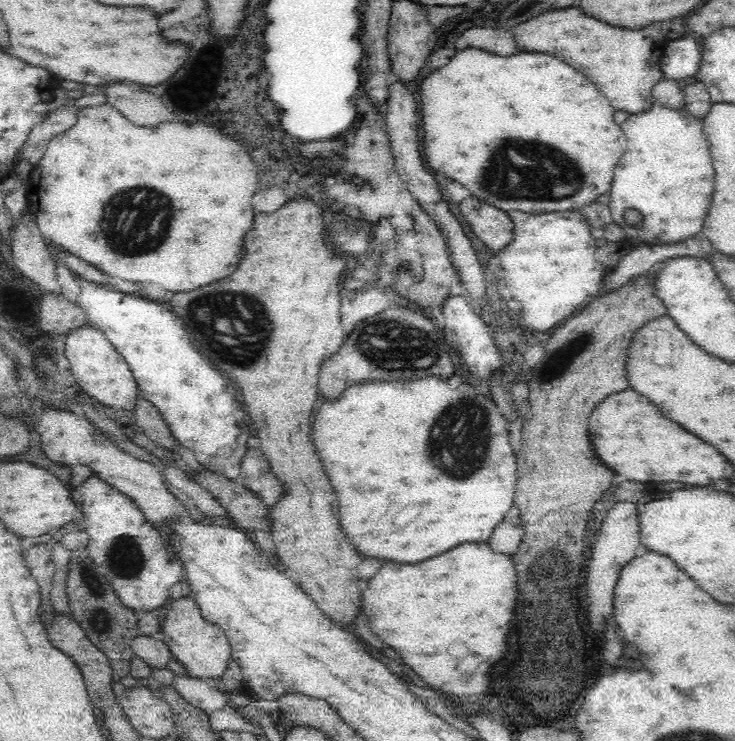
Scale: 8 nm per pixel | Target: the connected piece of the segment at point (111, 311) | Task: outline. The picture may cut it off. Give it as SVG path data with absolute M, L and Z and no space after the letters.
M74 274L74 280L80 288L80 292L77 296L77 305L82 308L82 310L87 314L87 324L99 331L102 331L108 340L116 347L116 350L124 357L124 360L129 364L130 370L133 372L135 381L139 386L139 390L144 393L146 400L149 400L159 411L167 422L168 428L171 430L173 437L179 442L181 446L184 446L190 450L194 450L195 457L198 462L205 466L206 470L212 471L213 473L218 473L219 475L229 478L231 481L239 481L241 476L241 462L243 457L246 455L246 439L249 435L248 426L244 422L246 418L244 411L242 411L242 406L238 401L236 401L236 396L234 396L234 388L230 386L228 380L222 378L222 374L218 370L214 370L196 350L194 350L194 343L188 336L187 330L182 328L182 324L176 320L176 316L168 310L164 310L162 306L154 304L154 302L148 302L148 300L140 300L140 298L134 298L130 294L126 294L120 290L116 290L113 286L109 284L96 284L95 282L90 282L85 278L80 278Z

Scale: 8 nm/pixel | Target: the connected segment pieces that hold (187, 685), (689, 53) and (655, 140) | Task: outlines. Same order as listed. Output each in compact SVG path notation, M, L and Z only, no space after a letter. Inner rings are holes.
M187 675L176 676L172 685L186 702L200 708L206 714L227 706L228 697L225 691L211 688L204 678L196 679Z
M680 37L670 40L664 46L660 56L660 70L664 79L679 81L692 77L700 66L700 42L692 37Z
M653 103L650 110L640 114L632 114L622 124L624 134L628 136L628 150L624 152L624 156L616 164L608 208L613 222L622 228L627 238L634 238L646 245L656 246L684 242L684 240L702 236L700 232L702 232L704 218L710 210L712 188L714 188L714 168L712 168L710 150L708 150L708 140L702 132L702 122L703 119L690 116L685 108L684 110L672 110ZM628 208L642 212L644 224L640 228L626 226L624 212Z

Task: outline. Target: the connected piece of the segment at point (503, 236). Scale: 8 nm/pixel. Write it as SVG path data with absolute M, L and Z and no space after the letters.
M470 195L460 203L460 212L472 232L496 255L512 241L514 223L506 211L490 206Z

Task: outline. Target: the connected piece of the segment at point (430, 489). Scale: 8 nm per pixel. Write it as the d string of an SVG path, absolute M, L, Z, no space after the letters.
M437 374L422 380L396 380L396 382L358 382L342 390L338 398L326 398L317 412L312 416L311 440L317 456L324 462L326 474L332 480L336 490L336 500L340 502L340 524L344 526L344 534L352 542L355 549L372 558L394 560L394 562L422 562L426 558L444 554L454 546L464 543L486 543L492 536L494 528L508 514L512 507L517 478L517 454L513 450L514 438L506 429L507 420L498 411L490 395L478 394L475 385L460 382L456 388L450 387L448 378L444 380Z

